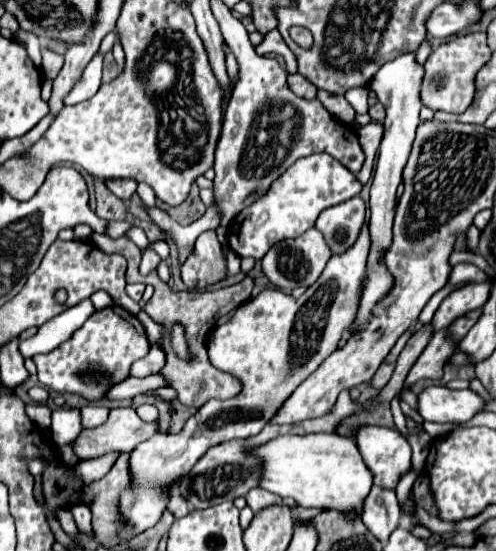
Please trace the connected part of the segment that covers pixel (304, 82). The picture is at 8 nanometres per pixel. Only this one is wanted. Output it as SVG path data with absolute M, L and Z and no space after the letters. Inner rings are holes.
M290 75L288 83L290 83L292 91L296 91L296 95L304 95L306 99L316 97L316 87L308 79L302 79L300 75Z

